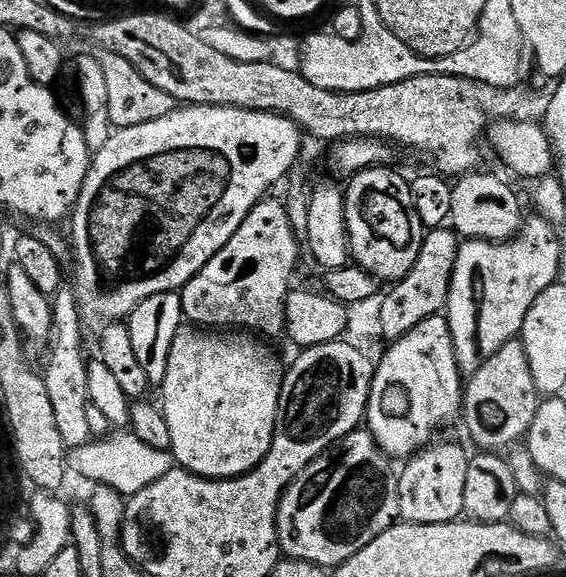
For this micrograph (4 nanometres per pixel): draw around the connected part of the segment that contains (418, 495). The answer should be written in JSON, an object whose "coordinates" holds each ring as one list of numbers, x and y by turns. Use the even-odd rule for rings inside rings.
{"coordinates":[[440,441,432,442,431,446,424,447,418,455,406,460,405,466,407,467,398,472,399,477,399,519,405,523,416,523,417,525,441,525,442,523,456,522,464,514,465,507,465,483,466,483,466,471,469,460,468,453,462,451,455,443,439,443]]}

